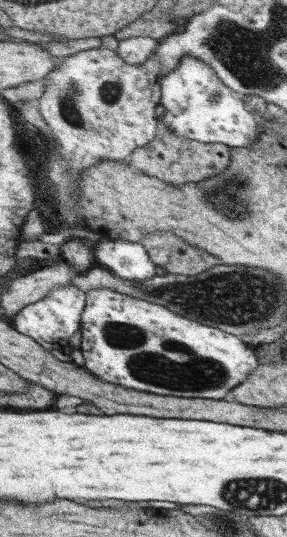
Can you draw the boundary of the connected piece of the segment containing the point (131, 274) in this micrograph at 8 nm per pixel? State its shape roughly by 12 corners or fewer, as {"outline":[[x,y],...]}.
{"outline":[[142,242],[94,244],[96,266],[144,284],[158,264]]}

